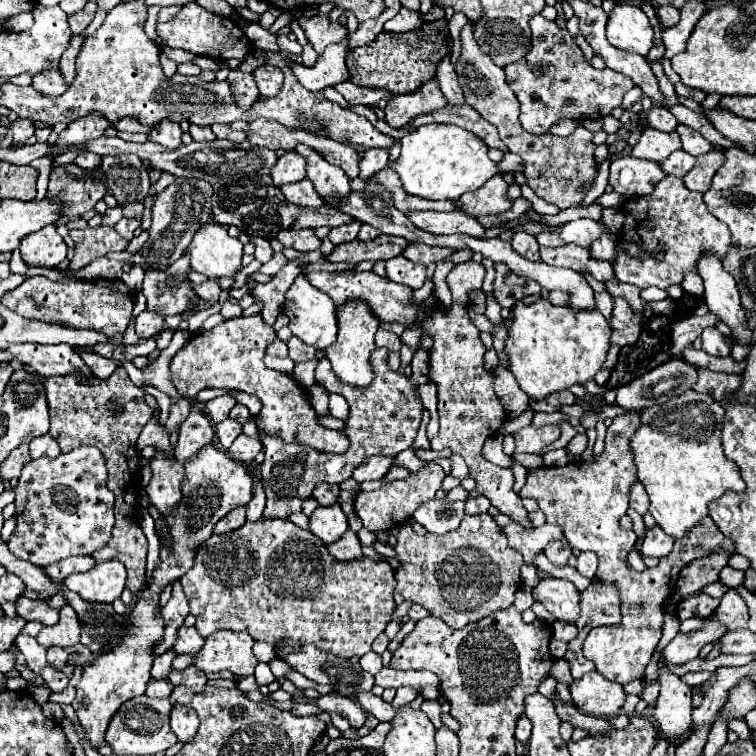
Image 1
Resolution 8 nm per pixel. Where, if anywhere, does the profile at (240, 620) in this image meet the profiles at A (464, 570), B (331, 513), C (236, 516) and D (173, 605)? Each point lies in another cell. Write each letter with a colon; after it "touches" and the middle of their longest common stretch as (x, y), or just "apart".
A: touches (395, 581)
B: touches (316, 536)
C: touches (231, 530)
D: touches (185, 595)

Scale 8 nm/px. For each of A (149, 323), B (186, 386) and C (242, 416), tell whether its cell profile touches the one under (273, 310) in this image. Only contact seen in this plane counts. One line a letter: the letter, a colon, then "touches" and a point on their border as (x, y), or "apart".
A: apart
B: touches (264, 322)
C: apart

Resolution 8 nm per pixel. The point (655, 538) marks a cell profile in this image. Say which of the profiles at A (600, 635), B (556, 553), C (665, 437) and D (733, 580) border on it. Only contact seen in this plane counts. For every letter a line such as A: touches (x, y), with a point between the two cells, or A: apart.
A: touches (669, 551)
B: apart
C: touches (665, 532)
D: apart

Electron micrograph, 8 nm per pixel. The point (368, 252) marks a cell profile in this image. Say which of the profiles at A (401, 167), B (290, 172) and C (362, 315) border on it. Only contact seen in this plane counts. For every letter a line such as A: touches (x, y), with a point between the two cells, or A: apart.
A: apart
B: apart
C: apart

